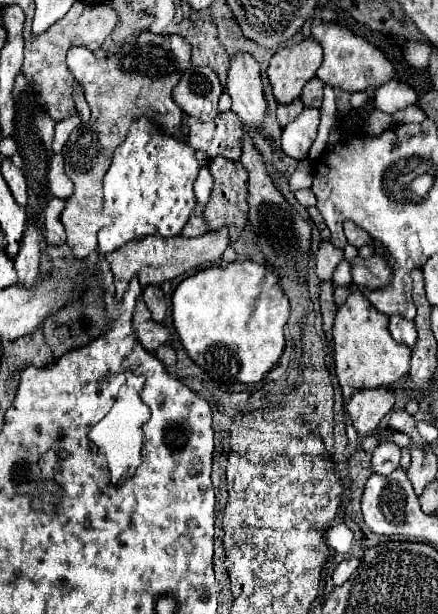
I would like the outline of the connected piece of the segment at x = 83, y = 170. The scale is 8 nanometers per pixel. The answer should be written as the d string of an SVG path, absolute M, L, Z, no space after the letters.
M142 33L136 43L122 45L106 59L96 59L86 47L70 47L66 63L74 79L84 87L90 105L90 121L72 131L62 149L66 175L74 183L74 191L62 211L66 241L78 259L96 251L96 233L104 225L102 211L102 179L110 167L114 149L124 141L132 121L140 117L152 119L162 133L174 135L182 125L182 109L172 99L172 89L190 67L190 43L180 35Z

